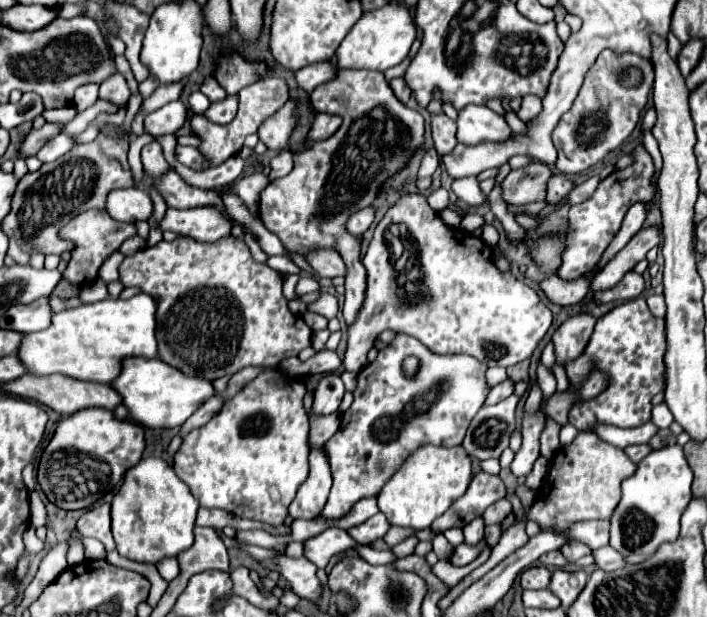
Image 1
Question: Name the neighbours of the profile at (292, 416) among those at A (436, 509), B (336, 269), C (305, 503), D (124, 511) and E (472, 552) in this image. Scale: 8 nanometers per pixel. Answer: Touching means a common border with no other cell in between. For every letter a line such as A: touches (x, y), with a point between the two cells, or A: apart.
A: apart
B: apart
C: touches (302, 483)
D: touches (185, 483)
E: apart

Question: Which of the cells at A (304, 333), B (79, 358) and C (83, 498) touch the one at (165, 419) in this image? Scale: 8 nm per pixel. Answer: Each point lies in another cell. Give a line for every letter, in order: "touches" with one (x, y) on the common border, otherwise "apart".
A: touches (183, 371)
B: touches (125, 359)
C: touches (136, 422)

